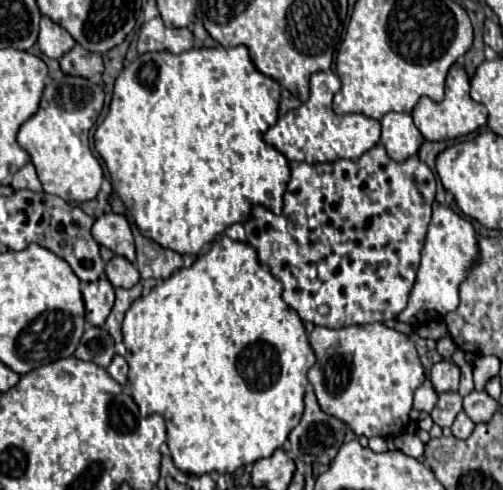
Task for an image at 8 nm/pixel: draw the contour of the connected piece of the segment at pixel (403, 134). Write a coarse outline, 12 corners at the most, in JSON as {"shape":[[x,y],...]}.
{"shape":[[386,113],[382,143],[396,163],[418,155],[422,133],[410,113]]}

